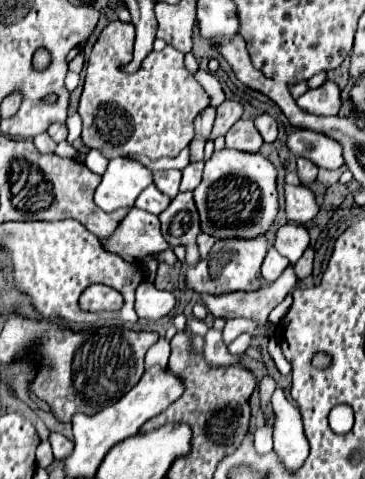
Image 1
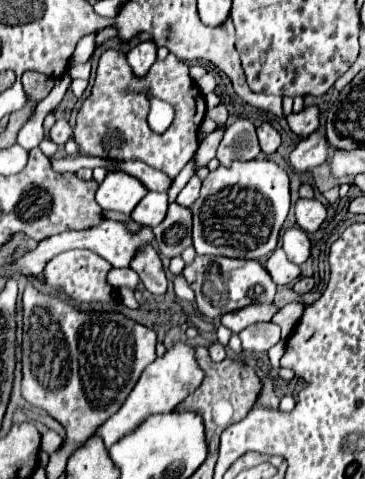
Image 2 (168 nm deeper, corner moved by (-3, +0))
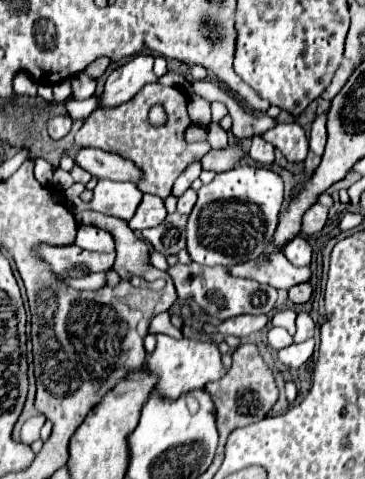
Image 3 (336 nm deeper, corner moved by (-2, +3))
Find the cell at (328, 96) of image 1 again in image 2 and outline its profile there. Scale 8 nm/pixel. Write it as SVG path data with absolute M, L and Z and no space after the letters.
M316 104L306 106L300 112L288 114L286 120L288 120L288 126L292 128L292 132L296 132L296 134L306 138L308 134L312 134L320 126L320 108Z

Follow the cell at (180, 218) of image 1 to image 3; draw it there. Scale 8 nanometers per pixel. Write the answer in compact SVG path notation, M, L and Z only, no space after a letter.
M173 213L167 215L167 219L161 225L141 231L141 235L153 245L155 251L163 255L177 255L185 247L185 223L187 215Z

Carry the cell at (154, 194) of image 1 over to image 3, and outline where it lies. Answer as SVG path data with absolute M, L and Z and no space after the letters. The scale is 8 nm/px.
M143 195L143 201L137 207L135 217L129 221L129 227L133 231L143 231L143 229L161 225L165 221L165 217L167 217L167 211L165 211L163 201L155 195Z

